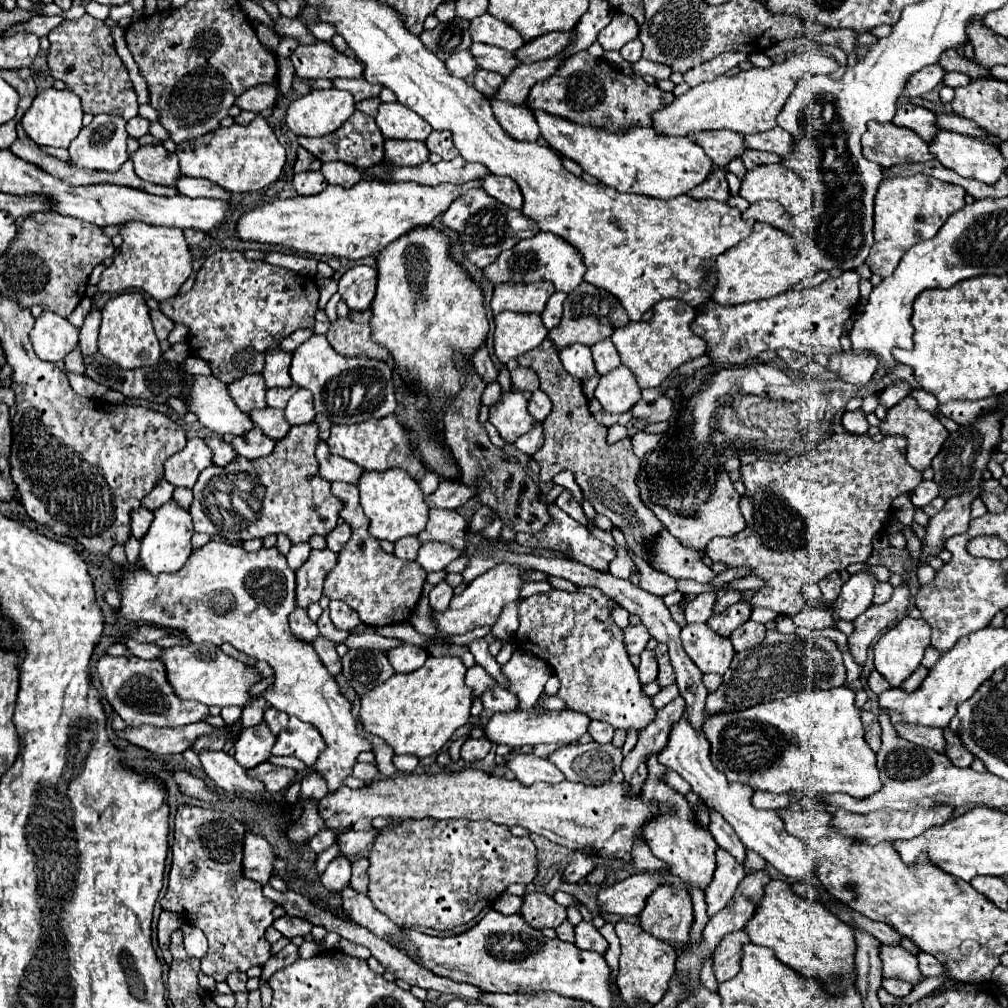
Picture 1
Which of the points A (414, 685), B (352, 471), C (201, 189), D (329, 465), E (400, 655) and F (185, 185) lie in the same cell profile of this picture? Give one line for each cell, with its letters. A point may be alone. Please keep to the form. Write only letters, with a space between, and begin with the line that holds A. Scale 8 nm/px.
A
B D
C F
E

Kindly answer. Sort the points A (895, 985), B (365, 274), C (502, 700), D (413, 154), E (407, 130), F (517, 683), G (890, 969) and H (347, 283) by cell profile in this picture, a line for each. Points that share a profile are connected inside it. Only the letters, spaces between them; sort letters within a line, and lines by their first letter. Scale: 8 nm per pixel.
A
B H
C
D
E
F
G

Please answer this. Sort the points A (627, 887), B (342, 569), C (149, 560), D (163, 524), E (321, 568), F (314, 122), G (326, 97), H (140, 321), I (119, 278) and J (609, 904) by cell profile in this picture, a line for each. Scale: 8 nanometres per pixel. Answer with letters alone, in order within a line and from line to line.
A J
B
C D
E
F G
H
I

